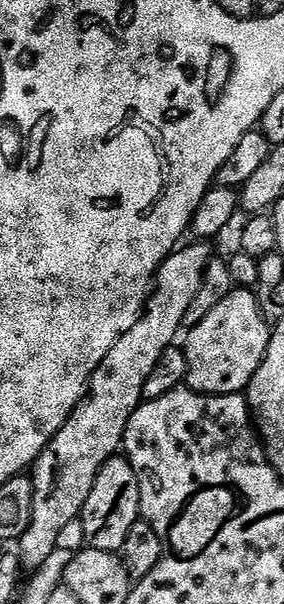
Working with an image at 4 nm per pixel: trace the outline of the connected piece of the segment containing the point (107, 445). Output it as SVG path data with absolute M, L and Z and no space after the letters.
M193 242L185 248L179 247L170 253L170 257L158 268L158 274L152 281L152 291L147 299L141 318L108 350L104 362L92 374L90 387L86 390L86 396L76 406L74 413L64 422L64 426L48 442L48 446L38 456L32 465L32 479L34 482L34 498L32 500L32 522L28 530L24 530L21 540L17 541L16 551L22 558L23 569L37 570L49 565L50 555L55 555L56 538L64 531L68 522L79 519L84 510L84 502L88 502L88 494L92 494L92 486L96 486L96 474L113 456L119 455L122 448L122 440L126 437L126 427L132 418L134 411L142 403L144 394L144 382L156 370L156 362L164 350L168 350L175 343L174 340L183 331L182 323L184 314L188 314L188 306L196 299L196 294L202 285L202 279L206 273L206 267L210 265L212 253L211 245L206 242Z

